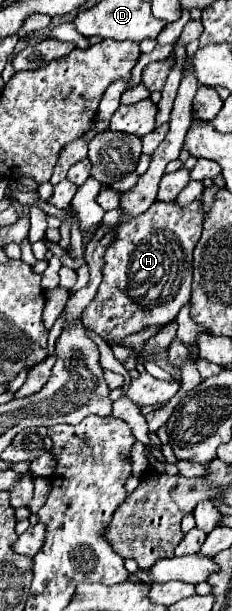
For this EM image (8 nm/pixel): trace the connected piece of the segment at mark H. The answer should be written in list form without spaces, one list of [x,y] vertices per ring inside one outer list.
[[[199,196],[195,202],[191,202],[189,206],[179,206],[179,204],[175,204],[175,202],[155,202],[155,204],[153,204],[143,216],[137,216],[135,222],[125,222],[125,224],[121,224],[119,230],[117,230],[117,238],[115,238],[115,242],[107,248],[107,254],[105,254],[103,282],[101,282],[101,286],[99,286],[95,298],[91,300],[91,304],[83,310],[83,324],[85,324],[89,330],[93,330],[97,336],[101,336],[103,340],[123,340],[125,336],[129,336],[129,334],[133,334],[133,332],[139,332],[139,330],[143,330],[143,328],[147,328],[147,326],[153,326],[153,324],[163,324],[163,326],[165,326],[167,322],[171,322],[171,320],[179,314],[179,310],[181,310],[181,308],[189,302],[189,298],[191,298],[193,248],[195,248],[195,244],[197,244],[199,238],[201,238],[201,230],[203,230],[201,196]]]

